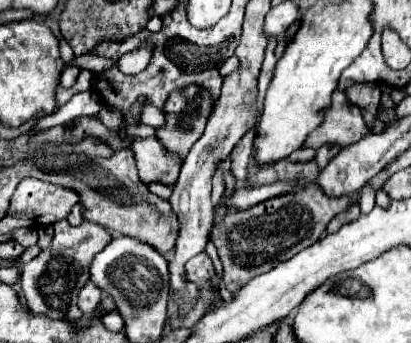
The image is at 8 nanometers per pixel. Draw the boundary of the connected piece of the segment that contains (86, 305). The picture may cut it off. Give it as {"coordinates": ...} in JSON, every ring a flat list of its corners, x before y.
{"coordinates":[[91,281,81,289,81,293,79,293,79,309,83,311,85,317,91,317,95,313,95,309,101,303,101,295,103,293]]}

